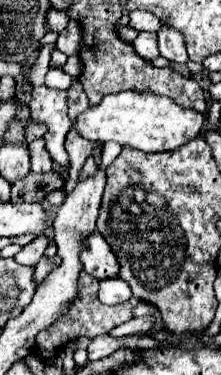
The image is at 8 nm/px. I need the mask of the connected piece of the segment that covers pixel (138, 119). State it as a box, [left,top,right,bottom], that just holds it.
[74,91,204,153]

